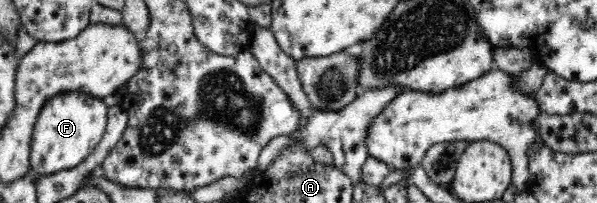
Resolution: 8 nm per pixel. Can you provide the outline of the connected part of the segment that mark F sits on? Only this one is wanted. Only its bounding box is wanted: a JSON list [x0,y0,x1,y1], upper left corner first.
[31,90,108,175]

